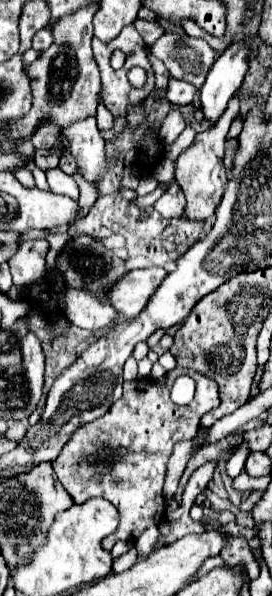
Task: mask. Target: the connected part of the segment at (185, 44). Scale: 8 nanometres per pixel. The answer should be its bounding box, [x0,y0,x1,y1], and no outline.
[149,32,215,110]

